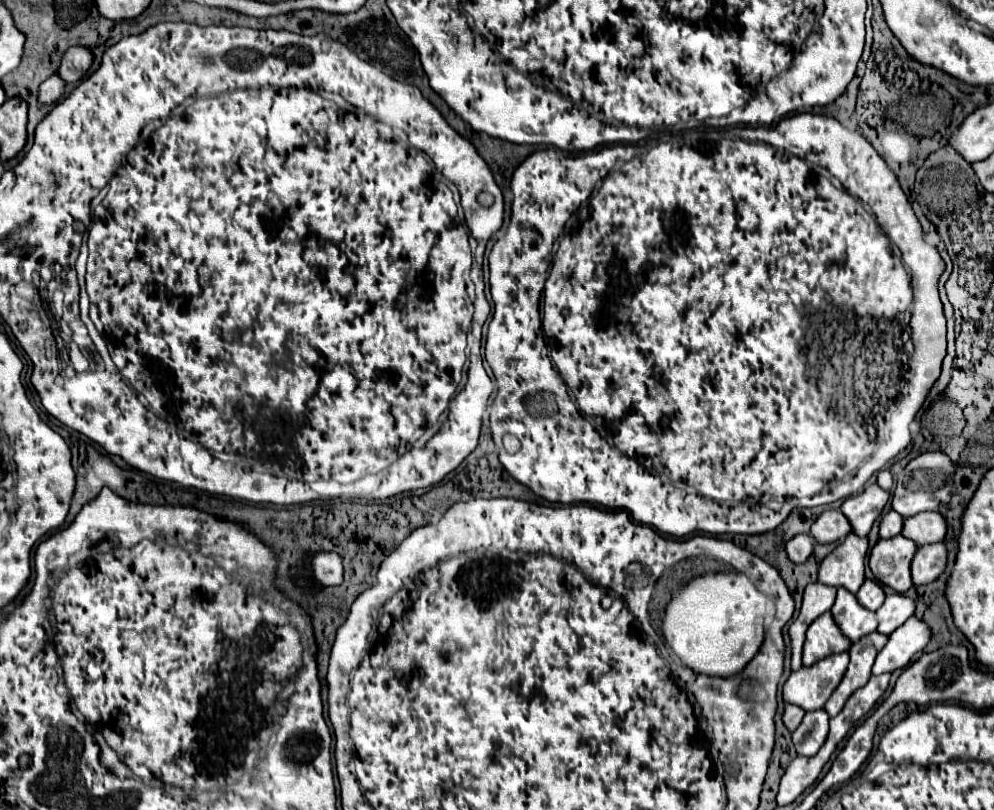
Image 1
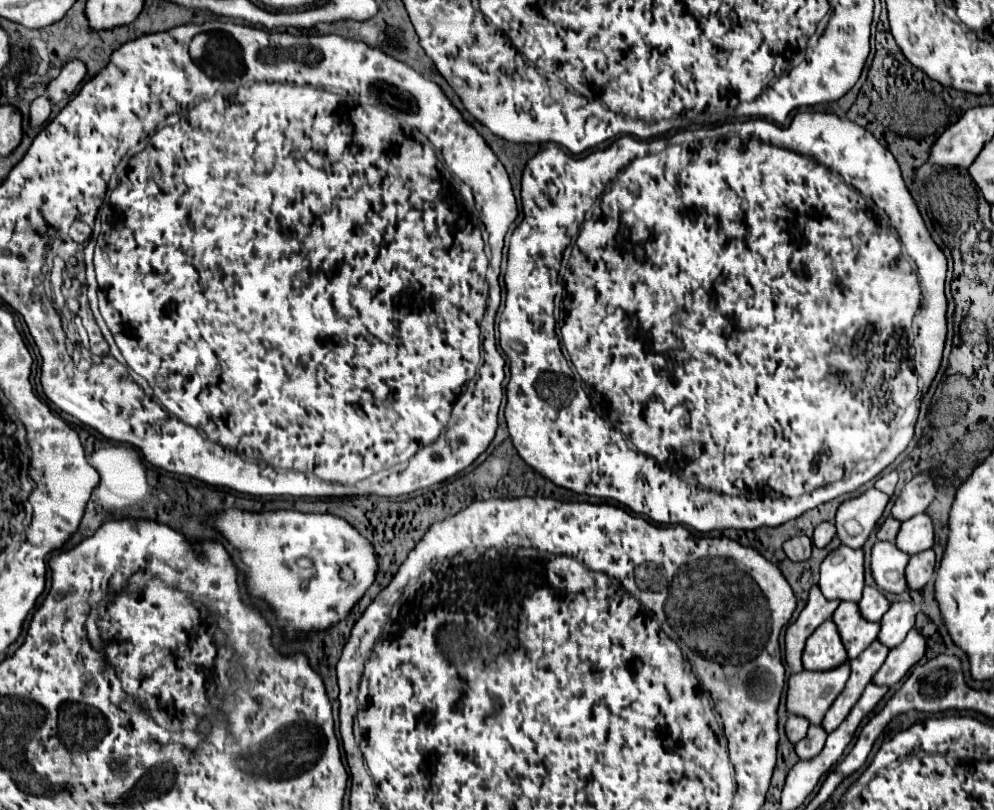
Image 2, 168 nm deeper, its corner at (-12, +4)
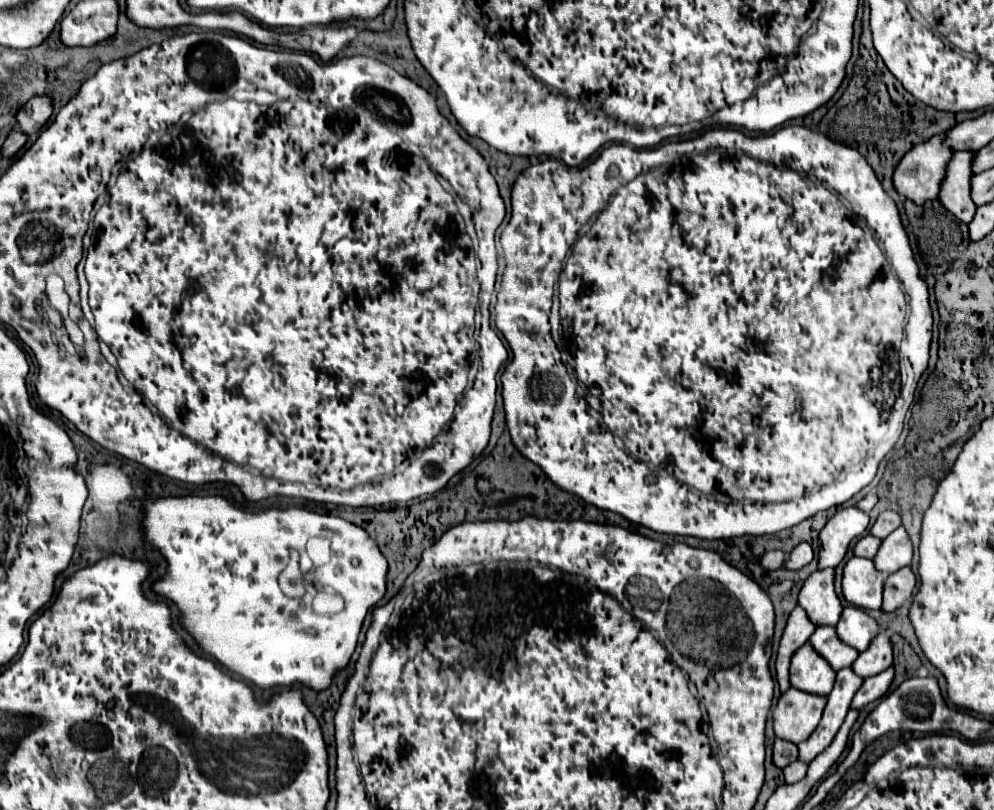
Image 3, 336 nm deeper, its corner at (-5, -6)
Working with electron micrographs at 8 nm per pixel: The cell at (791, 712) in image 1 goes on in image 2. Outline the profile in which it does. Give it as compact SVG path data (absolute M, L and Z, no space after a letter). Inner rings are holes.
M788 716L788 720L786 720L786 726L784 726L784 730L786 730L786 736L788 736L788 740L792 742L792 744L798 744L804 736L806 736L806 732L808 732L808 720L806 718L802 718L802 716Z

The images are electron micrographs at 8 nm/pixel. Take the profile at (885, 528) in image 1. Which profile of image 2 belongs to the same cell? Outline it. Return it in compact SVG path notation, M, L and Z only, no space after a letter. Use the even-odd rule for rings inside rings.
M886 518L884 524L878 528L876 532L876 538L878 540L888 540L888 542L894 542L896 534L898 534L898 528L900 528L900 522L898 520L892 520L892 518Z

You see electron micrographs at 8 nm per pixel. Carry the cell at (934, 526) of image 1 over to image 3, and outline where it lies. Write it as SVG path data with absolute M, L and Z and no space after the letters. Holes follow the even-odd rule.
M899 526L883 540L873 562L875 562L877 570L881 570L883 574L893 574L893 572L909 566L911 558L913 558L913 544L909 540L907 530L903 526Z

